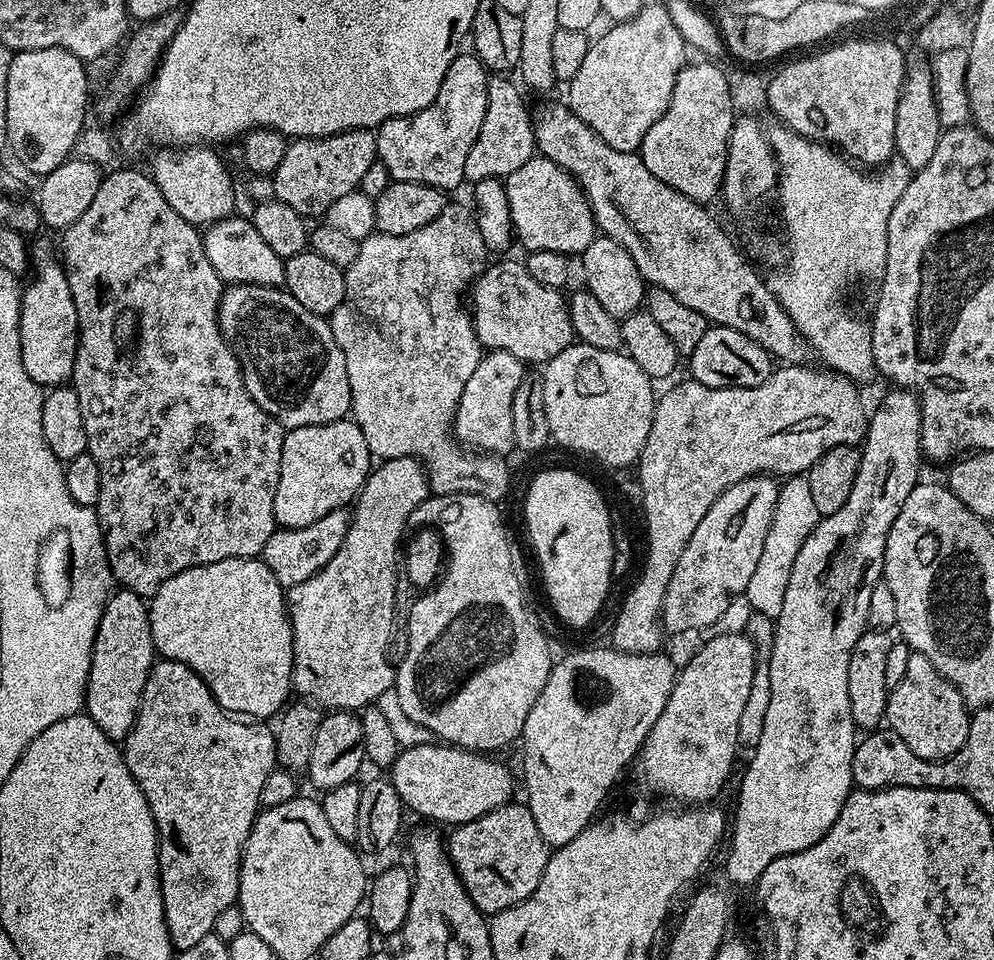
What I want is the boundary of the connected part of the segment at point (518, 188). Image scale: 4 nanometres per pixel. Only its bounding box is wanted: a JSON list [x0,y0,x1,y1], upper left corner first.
[503,154,597,258]

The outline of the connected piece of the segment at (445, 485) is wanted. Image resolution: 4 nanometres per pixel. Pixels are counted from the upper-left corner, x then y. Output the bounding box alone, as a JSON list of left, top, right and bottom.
[330,203,512,502]

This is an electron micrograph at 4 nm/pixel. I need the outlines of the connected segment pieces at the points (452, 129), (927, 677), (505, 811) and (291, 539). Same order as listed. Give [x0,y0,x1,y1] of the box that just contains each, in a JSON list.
[[375,51,490,190],[884,651,970,760],[446,803,550,918],[262,507,349,590]]

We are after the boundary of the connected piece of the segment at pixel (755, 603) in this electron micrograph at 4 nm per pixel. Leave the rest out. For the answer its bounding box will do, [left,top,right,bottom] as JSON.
[738,475,821,750]

